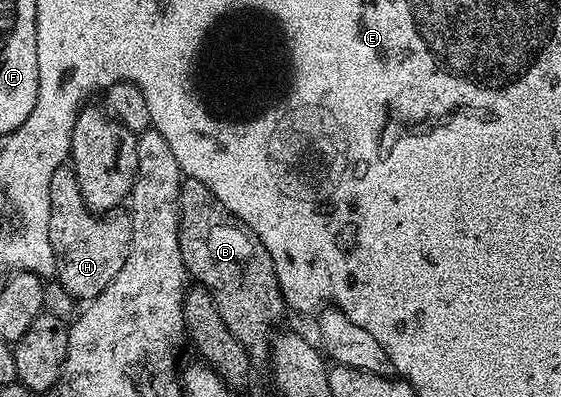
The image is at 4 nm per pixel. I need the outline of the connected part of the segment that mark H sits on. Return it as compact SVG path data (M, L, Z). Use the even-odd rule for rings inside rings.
M69 164L61 166L51 176L49 195L53 209L51 241L59 259L56 281L61 281L62 288L73 298L95 298L115 280L129 256L133 238L130 215L125 212L116 216L94 214L81 198L77 177Z

